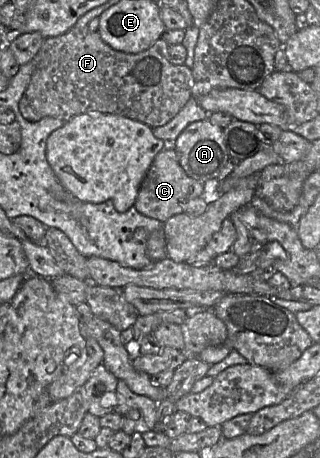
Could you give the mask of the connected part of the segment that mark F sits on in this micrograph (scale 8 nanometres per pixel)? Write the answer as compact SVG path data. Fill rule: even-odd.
M74 26L57 37L45 38L35 55L35 69L31 80L19 101L19 111L23 118L35 122L43 117L70 120L84 113L116 114L136 120L154 128L168 123L191 98L191 69L184 64L173 65L169 61L169 45L158 39L148 49L129 54L114 50L107 45L100 34L86 28Z

